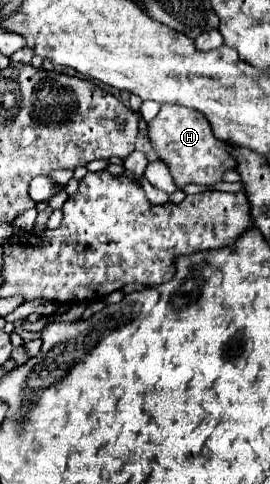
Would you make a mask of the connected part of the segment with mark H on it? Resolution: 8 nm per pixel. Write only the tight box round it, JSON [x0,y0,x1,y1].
[148,104,238,188]

